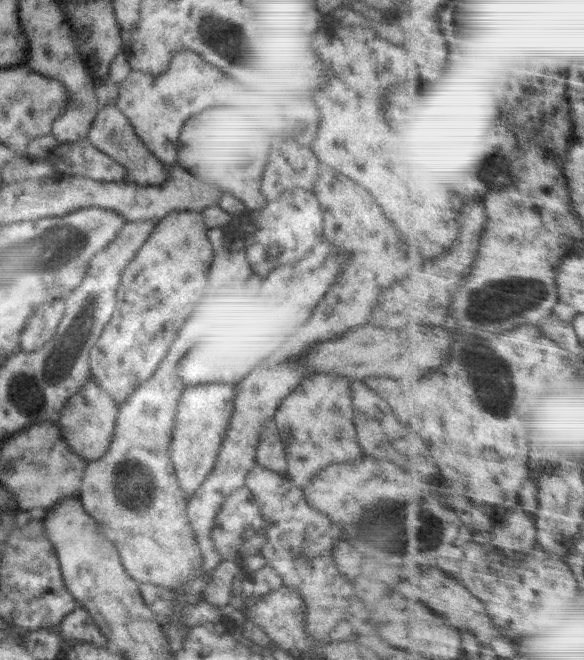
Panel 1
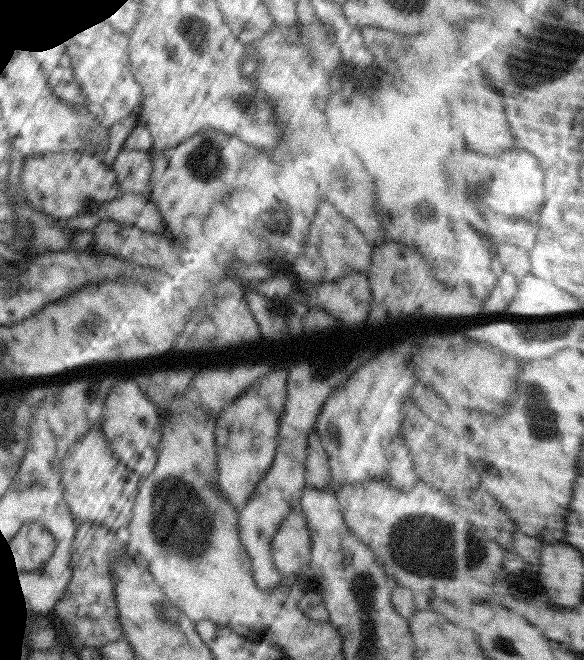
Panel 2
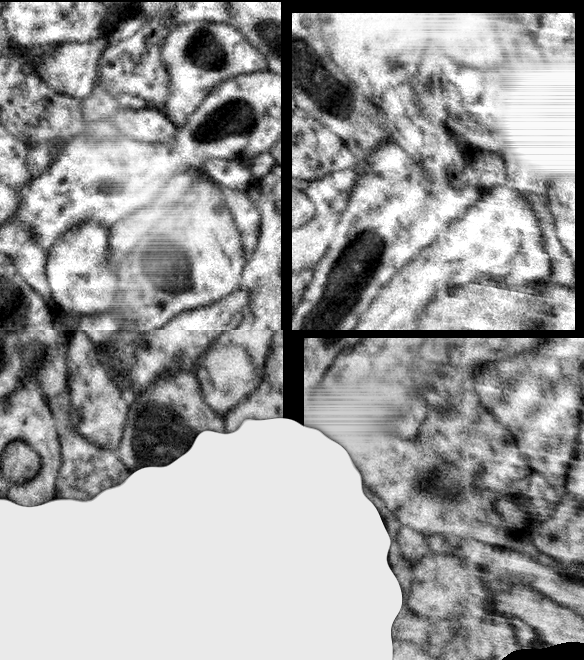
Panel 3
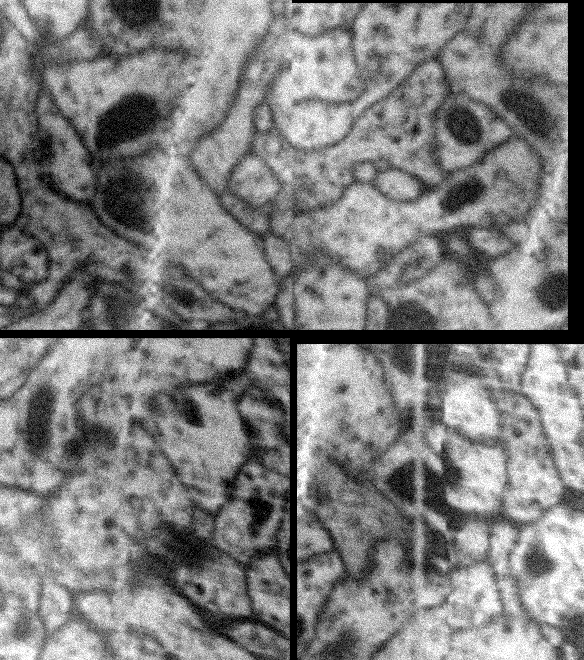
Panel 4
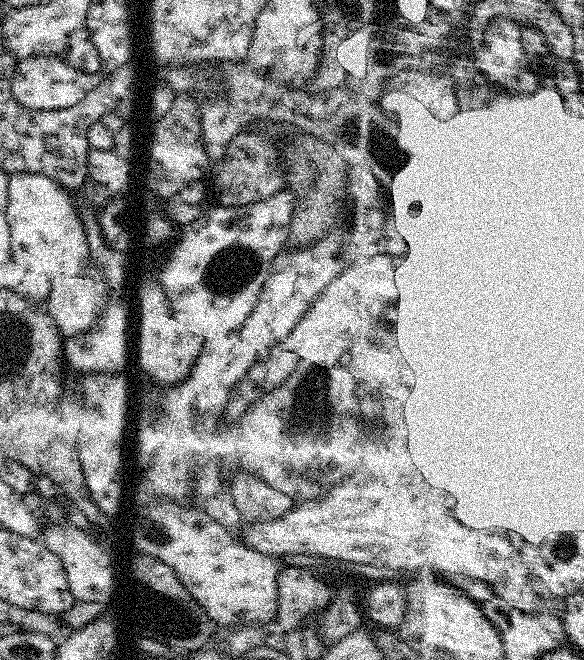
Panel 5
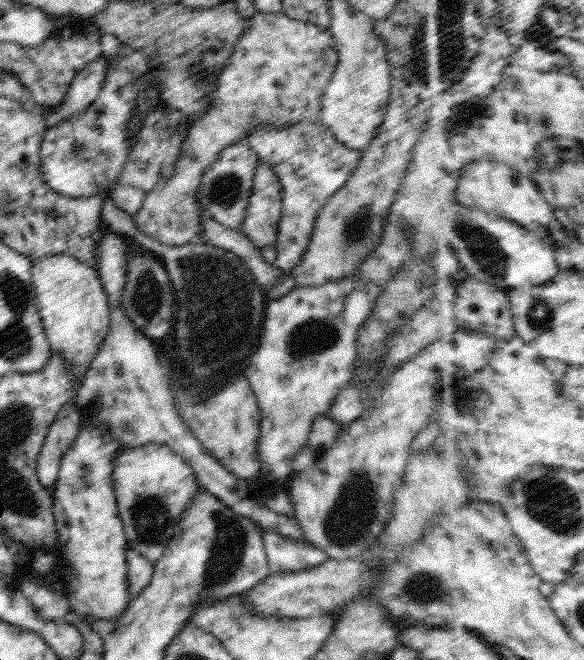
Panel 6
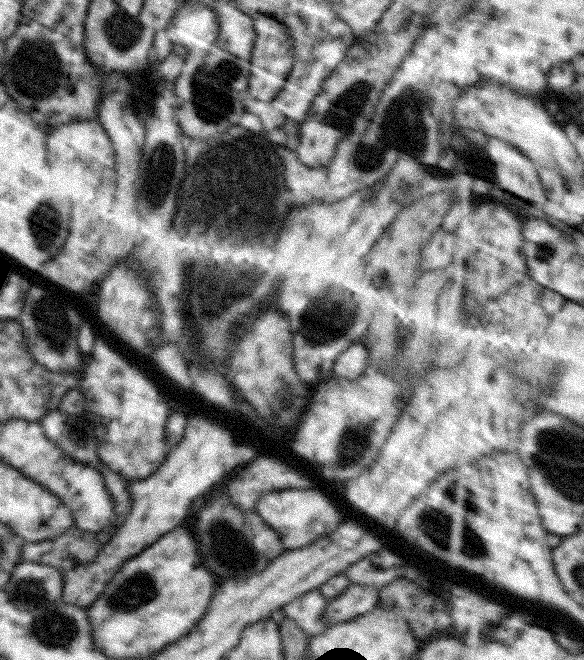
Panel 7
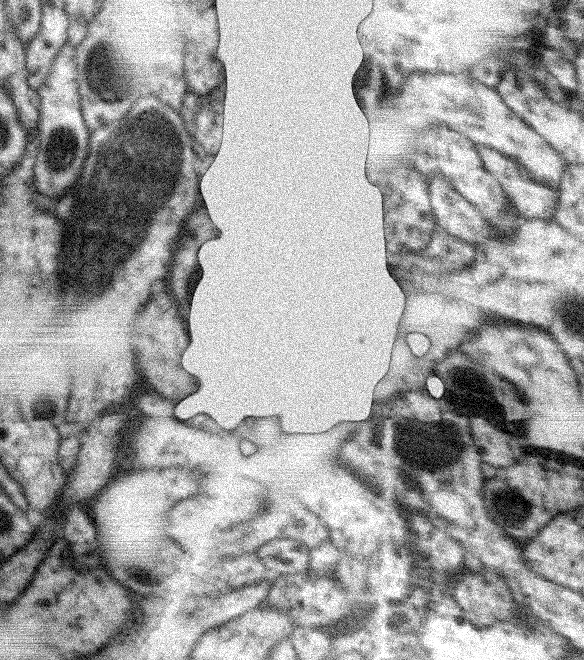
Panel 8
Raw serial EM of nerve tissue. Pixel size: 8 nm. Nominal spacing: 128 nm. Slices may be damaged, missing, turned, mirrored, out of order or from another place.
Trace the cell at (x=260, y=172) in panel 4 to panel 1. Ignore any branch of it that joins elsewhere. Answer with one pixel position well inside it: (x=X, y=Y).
(x=238, y=531)

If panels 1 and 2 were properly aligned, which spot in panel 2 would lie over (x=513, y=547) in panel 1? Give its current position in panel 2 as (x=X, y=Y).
(x=562, y=566)

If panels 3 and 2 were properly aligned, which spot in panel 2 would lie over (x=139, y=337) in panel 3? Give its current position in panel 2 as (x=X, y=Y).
(x=154, y=410)

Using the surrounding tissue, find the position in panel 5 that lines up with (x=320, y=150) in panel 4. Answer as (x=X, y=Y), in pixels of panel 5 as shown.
(x=53, y=116)

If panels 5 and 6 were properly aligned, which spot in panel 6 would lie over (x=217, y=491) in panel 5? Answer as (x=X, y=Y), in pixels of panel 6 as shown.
(x=253, y=559)

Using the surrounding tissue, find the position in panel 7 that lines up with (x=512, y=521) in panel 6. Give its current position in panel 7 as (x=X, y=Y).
(x=520, y=468)

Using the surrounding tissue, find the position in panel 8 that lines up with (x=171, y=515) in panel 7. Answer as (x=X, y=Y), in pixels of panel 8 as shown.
(x=67, y=529)

